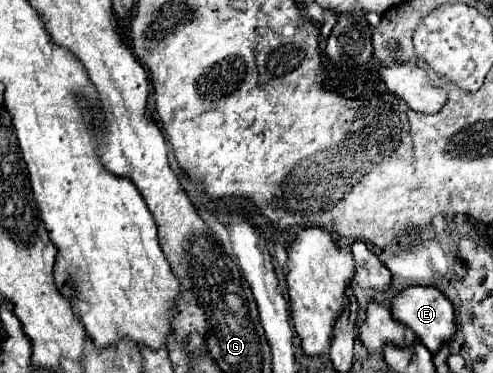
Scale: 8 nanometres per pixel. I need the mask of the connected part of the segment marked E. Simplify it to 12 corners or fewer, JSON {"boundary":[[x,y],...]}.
{"boundary":[[407,287],[391,303],[435,355],[455,337],[453,305],[433,287]]}

